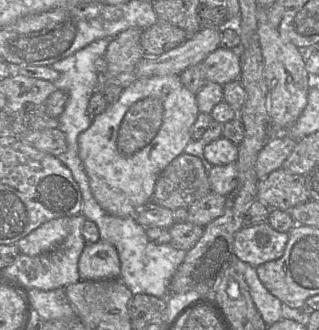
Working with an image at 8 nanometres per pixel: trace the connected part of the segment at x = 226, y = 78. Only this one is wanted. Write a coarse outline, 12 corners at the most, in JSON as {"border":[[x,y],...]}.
{"border":[[217,48],[202,62],[207,82],[240,78],[238,51]]}

